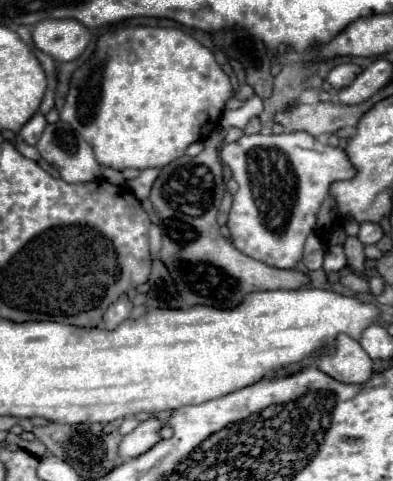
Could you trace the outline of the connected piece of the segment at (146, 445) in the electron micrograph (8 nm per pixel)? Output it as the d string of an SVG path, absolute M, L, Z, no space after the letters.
M148 418L144 422L140 422L130 434L126 434L118 446L118 456L122 460L128 460L128 458L134 458L134 456L140 456L142 452L150 450L158 440L160 440L160 428L162 428L162 422L156 420L156 418Z

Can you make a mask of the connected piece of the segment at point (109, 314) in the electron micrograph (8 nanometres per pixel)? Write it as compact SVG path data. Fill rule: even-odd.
M126 296L118 298L104 314L104 328L108 328L108 330L118 328L124 320L130 318L130 312L132 312L132 302Z

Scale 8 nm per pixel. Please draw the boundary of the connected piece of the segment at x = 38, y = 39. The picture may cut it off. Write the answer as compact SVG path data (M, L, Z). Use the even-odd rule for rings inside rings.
M42 20L32 32L36 48L56 62L76 60L90 42L90 30L78 20Z

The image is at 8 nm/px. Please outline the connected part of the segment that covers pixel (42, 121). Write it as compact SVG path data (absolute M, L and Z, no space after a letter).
M36 114L22 130L20 130L20 136L28 142L28 144L36 144L36 140L42 136L44 132L44 126L46 126L46 118L42 114Z

